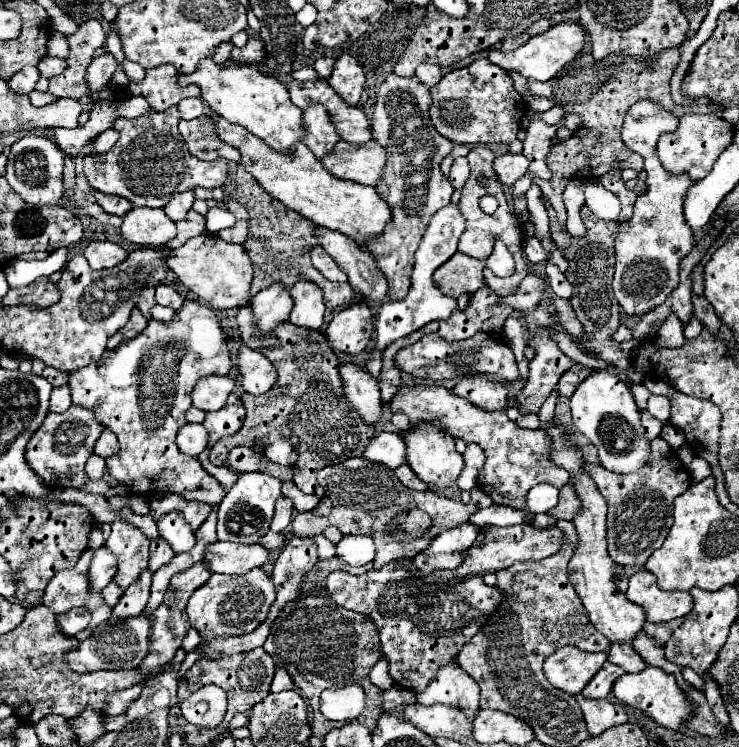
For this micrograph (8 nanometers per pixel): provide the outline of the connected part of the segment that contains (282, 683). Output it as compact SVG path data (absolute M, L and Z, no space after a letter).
M277 668L273 684L271 684L271 692L283 692L283 690L291 690L291 688L293 688L291 676L283 668Z

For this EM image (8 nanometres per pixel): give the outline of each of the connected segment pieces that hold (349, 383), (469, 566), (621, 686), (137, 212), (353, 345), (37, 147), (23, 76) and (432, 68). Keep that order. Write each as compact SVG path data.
M345 360L341 362L341 380L347 400L359 410L367 424L377 426L381 416L381 398L379 382L363 366Z
M517 524L517 526L505 526L505 528L497 528L497 526L485 526L481 528L481 542L473 544L469 548L469 556L467 560L455 568L455 570L439 570L435 572L437 576L453 576L459 574L463 576L481 576L485 572L497 572L503 568L513 566L515 562L527 562L527 560L543 560L547 556L553 556L563 544L563 534L559 528L535 528L535 526L527 526L527 524Z
M647 666L639 674L623 674L613 684L613 696L621 704L629 704L633 708L643 710L645 714L649 714L653 720L657 720L661 726L665 726L669 730L681 730L681 726L687 724L687 718L691 718L691 710L695 710L695 706L691 706L691 702L687 702L687 694L683 694L683 690L679 690L675 676L663 672L661 668L655 668L655 666Z
M133 208L123 216L121 234L137 246L157 248L175 238L175 222L169 220L163 210Z
M351 304L337 312L325 332L331 348L339 354L361 354L373 336L373 314L365 304Z
M25 136L15 146L11 146L9 162L7 162L7 182L9 186L29 204L43 206L43 204L57 204L63 196L63 152L61 148L41 136Z
M29 66L29 68L19 70L19 74L15 74L7 84L17 94L29 94L35 88L37 80L39 80L39 70L33 68L33 66Z
M421 64L415 72L415 76L429 88L433 88L441 78L443 78L443 72L441 72L441 66L437 64Z

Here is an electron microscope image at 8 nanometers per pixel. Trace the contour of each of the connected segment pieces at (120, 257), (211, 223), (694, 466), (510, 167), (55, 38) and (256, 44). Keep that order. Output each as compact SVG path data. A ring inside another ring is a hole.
M91 242L83 256L87 258L89 266L93 270L103 270L103 268L111 268L119 262L123 262L127 258L127 252L119 246L119 244L113 244L113 242Z
M209 208L205 218L207 218L207 230L211 230L211 232L233 226L233 214L223 208Z
M695 458L689 466L689 474L691 474L693 482L701 482L703 478L711 476L711 466L703 458Z
M505 154L501 158L495 158L493 170L503 186L513 186L527 172L527 164L529 160L521 154Z
M53 31L52 35L49 34L47 42L48 56L65 59L69 56L69 52L66 36L57 31Z
M249 38L249 42L243 48L233 48L231 58L235 62L247 62L247 64L259 64L263 60L263 42L261 38Z

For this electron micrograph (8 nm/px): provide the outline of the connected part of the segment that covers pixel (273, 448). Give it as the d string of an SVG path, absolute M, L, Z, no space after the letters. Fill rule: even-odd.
M281 438L281 440L273 442L271 446L267 446L265 456L269 456L271 462L281 462L281 464L293 466L297 462L297 448L291 444L291 440Z

